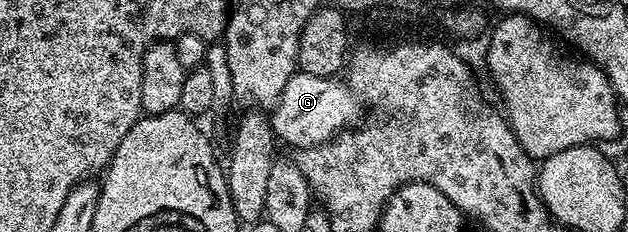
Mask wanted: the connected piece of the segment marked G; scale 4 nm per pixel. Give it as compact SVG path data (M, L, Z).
M300 70L290 77L271 115L276 138L301 139L306 135L309 138L306 140L313 143L327 143L350 125L356 124L359 100L353 90L339 80L337 77L315 77Z

